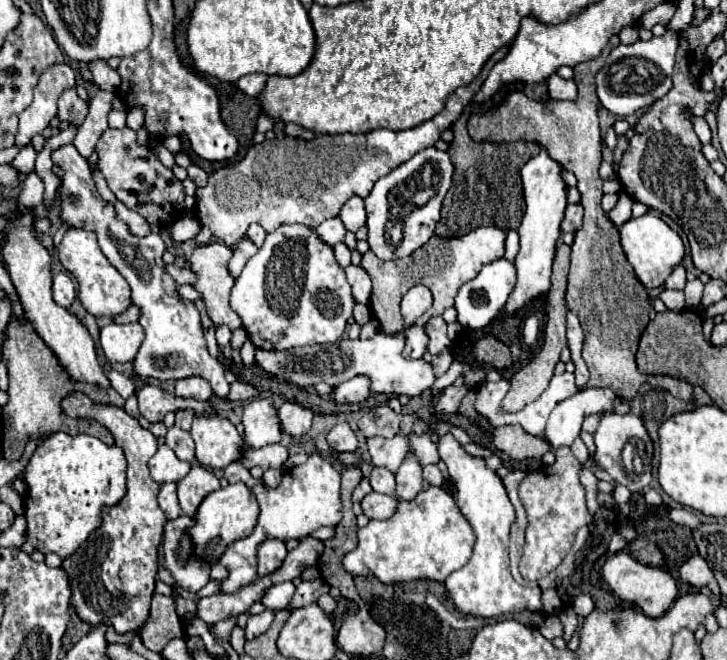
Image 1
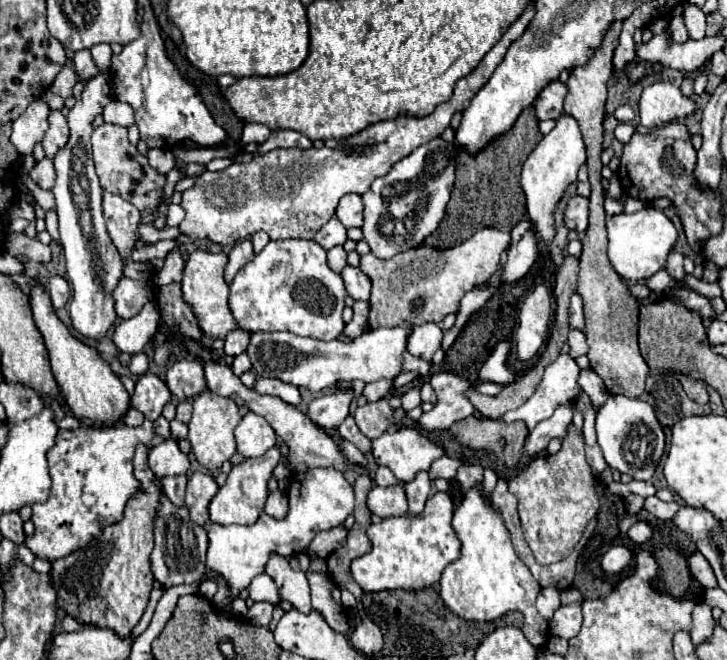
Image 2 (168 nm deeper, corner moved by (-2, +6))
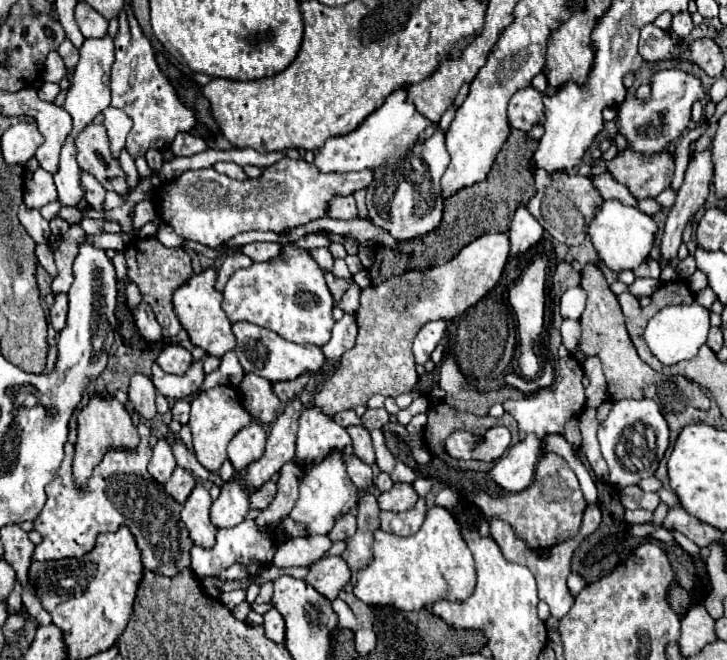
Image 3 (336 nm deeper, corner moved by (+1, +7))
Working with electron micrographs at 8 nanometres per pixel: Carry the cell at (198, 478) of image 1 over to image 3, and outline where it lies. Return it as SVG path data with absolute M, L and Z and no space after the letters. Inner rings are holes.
M196 484L182 508L182 522L190 540L200 548L212 548L216 544L216 526L210 522L212 498L202 484Z

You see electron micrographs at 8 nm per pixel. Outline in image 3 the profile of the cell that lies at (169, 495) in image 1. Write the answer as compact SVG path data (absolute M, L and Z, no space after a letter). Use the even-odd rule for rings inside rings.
M176 468L174 474L172 474L172 478L166 482L164 488L166 488L166 492L168 492L176 502L184 504L186 498L190 496L190 492L194 490L194 486L196 486L196 478L194 478L188 470Z

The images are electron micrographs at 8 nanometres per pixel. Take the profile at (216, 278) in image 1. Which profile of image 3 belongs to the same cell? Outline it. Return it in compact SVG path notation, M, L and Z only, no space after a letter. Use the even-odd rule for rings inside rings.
M208 268L200 274L194 274L194 278L190 278L182 288L178 288L174 292L174 312L182 324L182 328L188 332L190 342L202 350L206 350L206 354L222 358L224 352L234 350L236 346L236 338L232 334L232 326L222 310L222 292L218 292L214 288L216 282L216 270Z

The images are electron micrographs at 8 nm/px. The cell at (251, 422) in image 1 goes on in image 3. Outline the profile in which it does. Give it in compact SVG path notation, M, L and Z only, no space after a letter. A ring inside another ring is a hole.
M252 422L250 426L242 428L228 444L228 460L232 462L236 472L246 470L252 462L260 460L264 454L266 432L262 424Z

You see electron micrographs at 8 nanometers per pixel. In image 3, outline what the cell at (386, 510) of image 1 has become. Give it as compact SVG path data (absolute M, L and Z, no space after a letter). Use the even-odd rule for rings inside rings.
M394 484L390 492L380 494L378 506L382 510L392 510L392 512L404 512L414 508L418 502L418 494L412 484Z

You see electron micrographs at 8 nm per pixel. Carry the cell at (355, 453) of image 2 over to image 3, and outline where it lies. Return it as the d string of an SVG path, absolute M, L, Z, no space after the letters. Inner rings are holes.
M314 408L304 410L296 434L296 458L298 462L324 458L332 450L344 450L350 444L350 434L344 426L338 426L332 416Z

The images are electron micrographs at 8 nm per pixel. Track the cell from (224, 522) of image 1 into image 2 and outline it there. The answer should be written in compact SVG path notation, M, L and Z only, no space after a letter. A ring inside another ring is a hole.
M279 445L269 449L263 457L247 459L241 465L235 465L233 471L227 477L227 483L217 491L209 505L209 521L219 523L219 525L231 525L231 523L255 523L259 515L263 513L265 499L267 499L267 481L277 467L281 459Z

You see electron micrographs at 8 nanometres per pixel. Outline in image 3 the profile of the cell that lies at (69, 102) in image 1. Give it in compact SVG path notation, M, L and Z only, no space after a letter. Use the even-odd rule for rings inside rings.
M54 50L48 54L46 62L44 62L44 74L42 74L44 82L60 82L62 78L66 78L66 66L60 58L60 54Z

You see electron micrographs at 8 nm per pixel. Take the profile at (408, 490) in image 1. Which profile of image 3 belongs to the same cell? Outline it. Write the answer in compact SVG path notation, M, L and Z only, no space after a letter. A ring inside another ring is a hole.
M420 498L418 504L414 506L414 510L382 512L380 522L382 522L384 532L396 534L396 536L410 536L410 534L416 534L420 530L424 516L426 516L426 506L424 506L424 498Z

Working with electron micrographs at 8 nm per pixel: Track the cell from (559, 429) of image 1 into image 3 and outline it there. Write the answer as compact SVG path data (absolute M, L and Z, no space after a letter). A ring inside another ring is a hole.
M526 438L512 446L502 458L496 460L494 468L488 472L488 478L506 492L520 492L534 480L534 464L542 442L538 438Z

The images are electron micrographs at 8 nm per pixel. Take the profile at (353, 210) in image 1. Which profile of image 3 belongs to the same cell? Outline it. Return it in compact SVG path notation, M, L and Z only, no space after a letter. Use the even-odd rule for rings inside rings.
M336 194L328 202L328 212L326 214L330 218L334 218L334 220L352 220L352 218L356 218L358 208L356 208L356 202L354 202L354 198L350 194L348 196Z

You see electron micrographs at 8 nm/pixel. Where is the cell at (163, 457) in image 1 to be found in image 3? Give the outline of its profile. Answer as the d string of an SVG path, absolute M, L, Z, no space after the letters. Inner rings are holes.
M158 440L158 444L154 446L154 454L152 454L152 460L148 464L148 472L160 482L160 484L166 484L168 478L172 476L176 468L176 460L174 460L174 454L172 454L172 448L166 440Z

